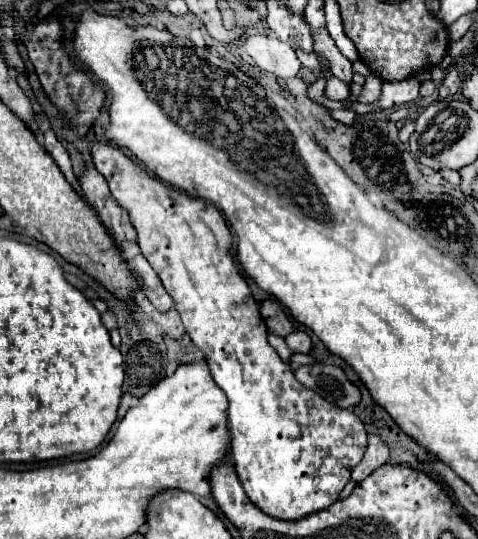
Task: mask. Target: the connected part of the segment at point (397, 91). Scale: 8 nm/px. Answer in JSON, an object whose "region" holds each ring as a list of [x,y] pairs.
{"region":[[[411,76],[405,82],[383,82],[381,98],[375,104],[369,106],[369,104],[356,102],[348,104],[348,109],[355,111],[357,114],[365,114],[379,110],[379,108],[393,108],[393,106],[413,102],[417,96],[419,96],[419,80]]]}

